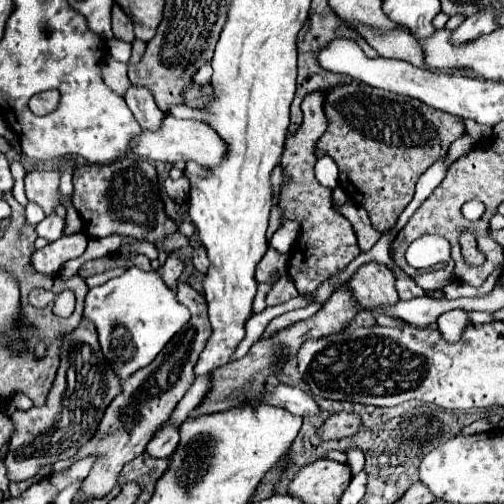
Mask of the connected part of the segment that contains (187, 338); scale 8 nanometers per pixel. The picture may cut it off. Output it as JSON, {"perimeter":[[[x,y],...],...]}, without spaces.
{"perimeter":[[[180,284],[176,296],[178,296],[178,302],[184,304],[192,314],[186,328],[182,328],[182,332],[178,332],[170,340],[170,344],[162,350],[162,354],[158,354],[158,358],[154,358],[154,362],[150,362],[150,366],[138,370],[136,374],[130,374],[130,378],[126,378],[122,382],[122,394],[118,394],[110,402],[94,438],[88,444],[84,444],[74,458],[56,462],[52,466],[52,470],[64,470],[78,458],[84,458],[90,454],[100,456],[98,462],[94,464],[90,476],[84,480],[82,488],[78,490],[80,502],[104,498],[118,484],[116,480],[118,480],[122,466],[146,450],[146,446],[152,440],[152,436],[156,434],[156,430],[170,418],[172,410],[176,408],[176,404],[180,402],[180,398],[186,394],[186,390],[192,386],[192,382],[196,378],[194,362],[198,360],[198,354],[204,350],[206,338],[210,338],[208,308],[206,308],[204,296],[200,296],[188,284]]]}

